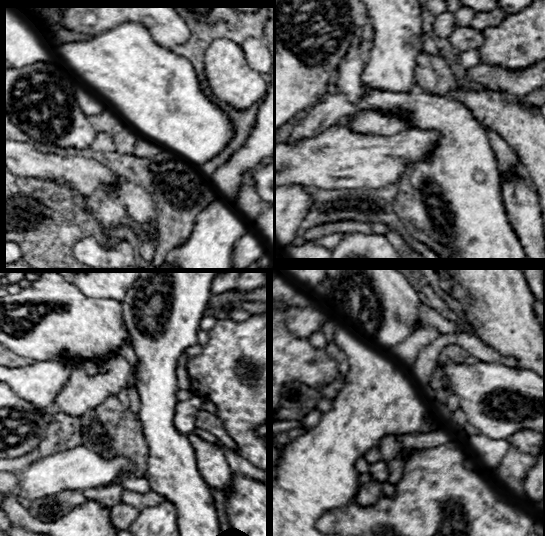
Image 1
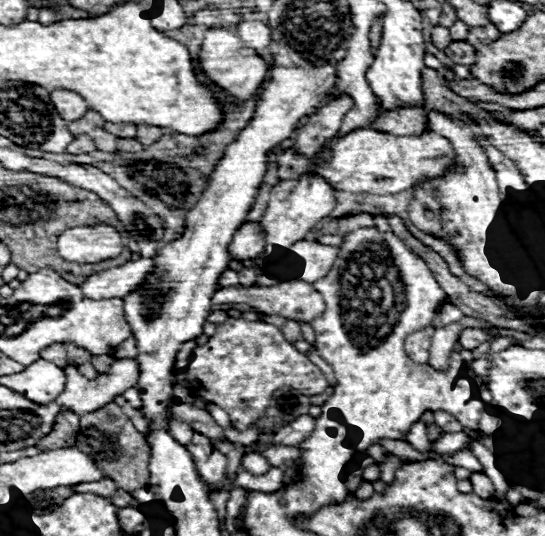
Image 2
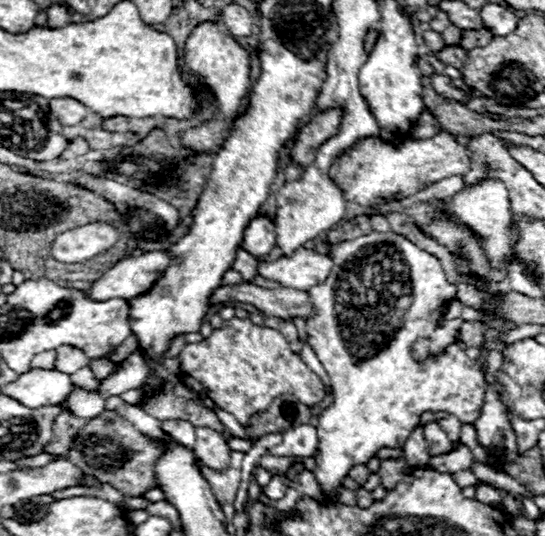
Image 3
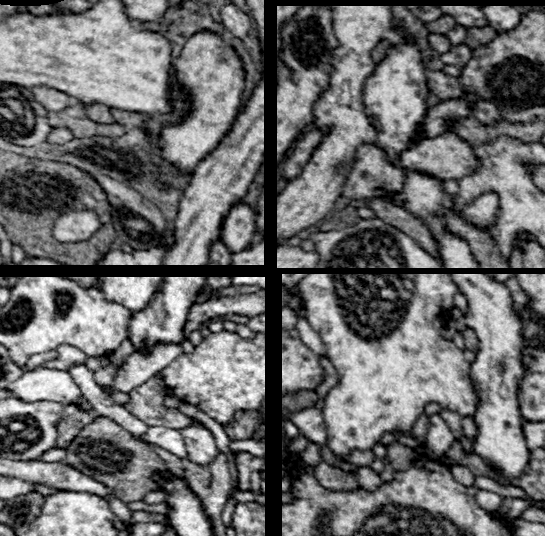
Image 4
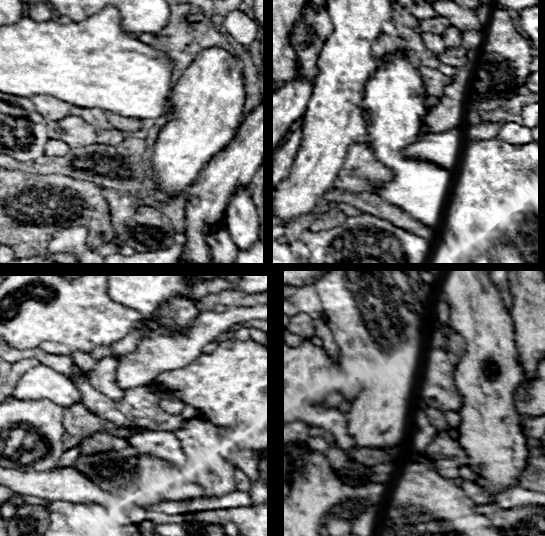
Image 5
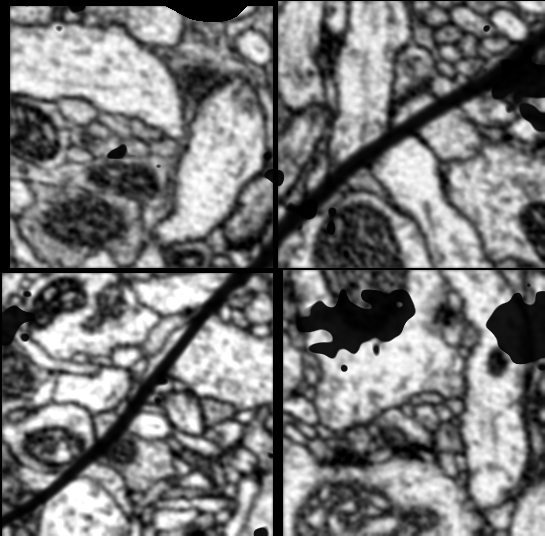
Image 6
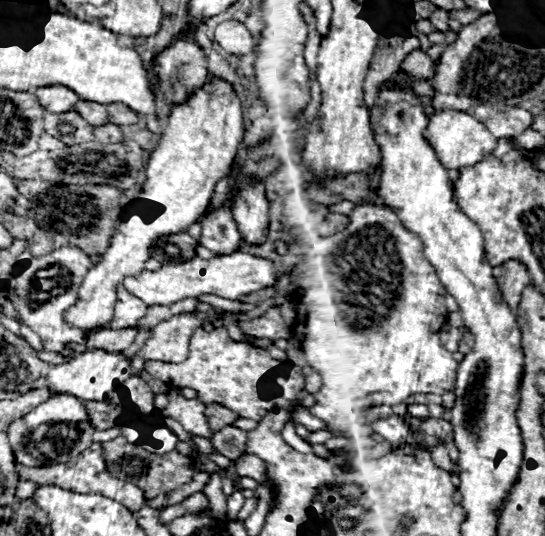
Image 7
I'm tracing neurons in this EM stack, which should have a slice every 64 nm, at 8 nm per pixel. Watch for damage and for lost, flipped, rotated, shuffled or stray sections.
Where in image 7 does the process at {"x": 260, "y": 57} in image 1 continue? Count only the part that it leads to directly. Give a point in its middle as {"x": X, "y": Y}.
{"x": 232, "y": 36}

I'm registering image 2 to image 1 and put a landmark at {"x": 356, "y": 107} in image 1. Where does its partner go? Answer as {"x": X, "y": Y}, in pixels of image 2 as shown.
{"x": 364, "y": 104}

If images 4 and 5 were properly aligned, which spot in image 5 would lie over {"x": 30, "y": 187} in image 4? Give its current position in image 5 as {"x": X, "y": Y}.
{"x": 29, "y": 201}

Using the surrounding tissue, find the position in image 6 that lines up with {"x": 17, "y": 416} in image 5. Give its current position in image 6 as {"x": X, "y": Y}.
{"x": 43, "y": 421}

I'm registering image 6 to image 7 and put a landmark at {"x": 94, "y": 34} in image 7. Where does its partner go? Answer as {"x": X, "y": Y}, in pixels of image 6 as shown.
{"x": 111, "y": 42}

